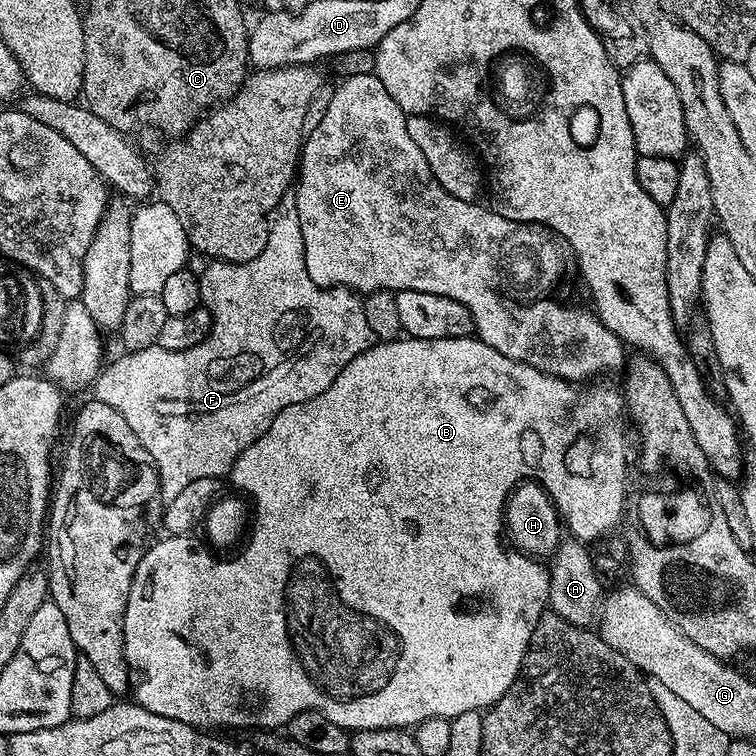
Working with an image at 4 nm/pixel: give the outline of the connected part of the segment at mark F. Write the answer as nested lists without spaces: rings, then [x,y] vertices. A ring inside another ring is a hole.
[[[289,194],[280,200],[280,207],[268,230],[268,241],[262,254],[258,254],[258,258],[241,264],[232,264],[229,260],[212,260],[209,265],[205,272],[199,273],[200,302],[212,316],[212,329],[205,340],[190,350],[166,350],[153,346],[137,352],[128,352],[123,354],[124,356],[118,357],[112,365],[109,363],[94,381],[95,399],[106,402],[106,406],[114,406],[114,410],[118,410],[118,414],[122,414],[122,418],[126,418],[130,430],[134,430],[134,434],[138,434],[138,442],[142,442],[142,446],[146,446],[160,475],[160,499],[164,502],[175,498],[182,490],[182,486],[190,486],[190,482],[195,482],[198,478],[220,478],[223,477],[223,472],[224,475],[231,473],[232,463],[236,461],[238,454],[242,454],[242,450],[246,450],[246,446],[250,446],[255,440],[262,438],[262,434],[266,434],[266,430],[270,430],[270,422],[274,422],[274,418],[278,418],[278,414],[282,410],[286,410],[286,406],[294,406],[294,402],[306,402],[310,398],[322,394],[322,390],[326,390],[330,386],[330,382],[334,382],[334,378],[338,378],[338,374],[342,374],[342,370],[351,360],[358,358],[358,354],[367,350],[367,346],[360,342],[354,342],[354,346],[338,342],[334,348],[308,348],[308,328],[300,326],[300,304],[298,304],[298,280],[304,278],[308,271],[304,265],[302,226],[298,220],[295,195]],[[171,428],[172,440],[164,440]]]

